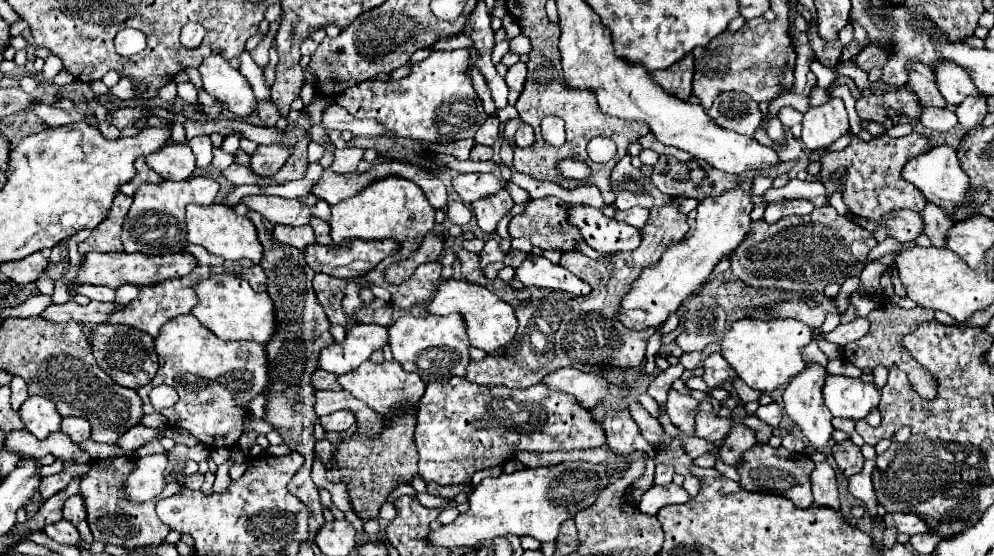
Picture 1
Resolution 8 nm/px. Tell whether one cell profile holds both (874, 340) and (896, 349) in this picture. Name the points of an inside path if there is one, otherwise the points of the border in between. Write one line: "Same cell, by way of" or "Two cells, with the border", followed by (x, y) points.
Same cell, by way of (878, 355), (895, 351)

